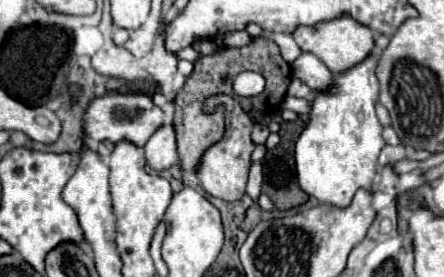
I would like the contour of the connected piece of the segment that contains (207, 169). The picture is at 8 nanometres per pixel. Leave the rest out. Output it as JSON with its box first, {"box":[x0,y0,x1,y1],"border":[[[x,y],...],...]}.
{"box":[196,95,254,201],"border":[[[222,95],[222,97],[218,97],[218,101],[222,101],[222,105],[226,107],[224,137],[204,151],[200,163],[196,165],[196,177],[200,181],[200,187],[206,193],[210,193],[212,197],[226,199],[226,201],[238,201],[246,191],[246,179],[248,179],[248,169],[250,169],[250,153],[254,151],[254,143],[250,139],[254,123],[248,119],[248,115],[238,105],[238,101],[234,101],[230,95]]]}

